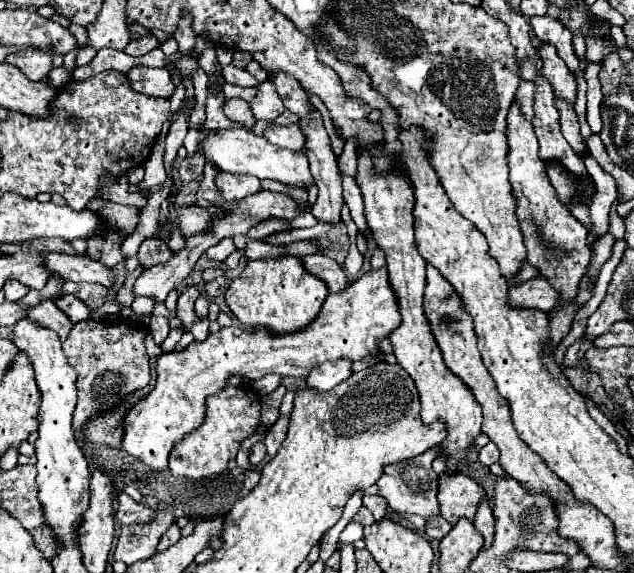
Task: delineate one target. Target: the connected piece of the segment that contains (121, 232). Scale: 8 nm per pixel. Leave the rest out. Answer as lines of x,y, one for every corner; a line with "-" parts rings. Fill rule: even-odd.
91,200
87,208
99,216
99,232
89,238
87,256
111,268
125,262
121,244
127,236
133,234
141,210
135,206
123,206
105,200

